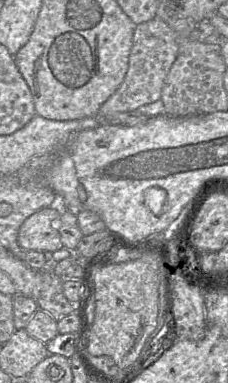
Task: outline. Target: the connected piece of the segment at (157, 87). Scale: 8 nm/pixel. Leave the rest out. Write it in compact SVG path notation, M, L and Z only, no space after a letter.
M160 18L136 25L129 55L128 71L117 90L101 105L99 118L108 114L137 110L139 107L161 99L168 72L173 65L180 45L180 35Z

